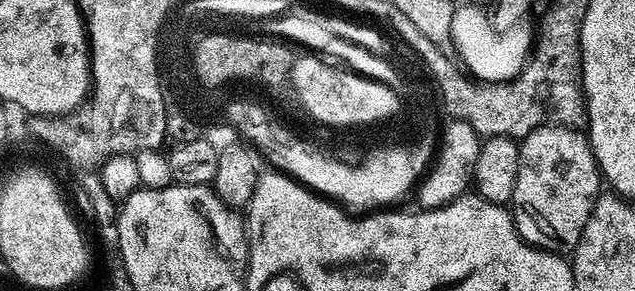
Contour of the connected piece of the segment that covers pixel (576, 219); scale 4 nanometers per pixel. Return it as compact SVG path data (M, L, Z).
M549 125L531 131L519 140L518 146L520 149L518 181L514 181L514 193L510 204L512 220L516 222L518 233L527 243L533 247L541 247L543 251L571 252L578 246L583 227L602 191L600 166L596 164L587 134L575 127Z

